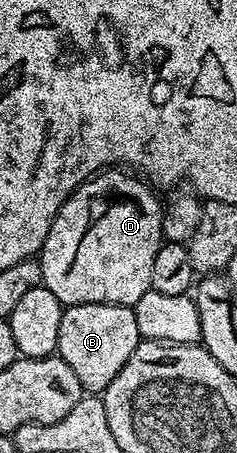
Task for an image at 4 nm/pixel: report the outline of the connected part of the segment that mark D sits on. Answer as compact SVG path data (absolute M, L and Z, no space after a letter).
M106 168L100 174L93 175L88 178L71 197L65 201L59 208L59 212L55 216L55 220L51 224L51 228L47 232L47 240L43 244L39 261L41 264L41 285L46 286L51 292L51 296L55 296L61 301L62 307L78 306L79 304L111 304L112 306L134 306L139 300L139 296L143 296L151 289L151 271L155 265L155 252L159 252L159 248L163 245L163 237L161 231L163 202L157 199L158 191L150 186L148 182L142 180L136 173L126 172L121 168Z

